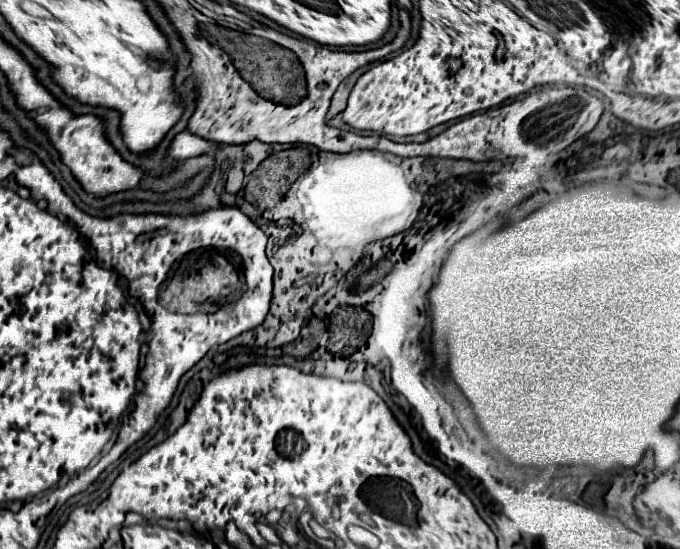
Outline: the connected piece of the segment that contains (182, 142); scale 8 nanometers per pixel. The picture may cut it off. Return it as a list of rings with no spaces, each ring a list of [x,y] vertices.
[[[183,131],[173,139],[169,155],[173,159],[189,159],[189,157],[199,157],[199,155],[205,155],[205,153],[213,153],[215,149],[217,149],[215,143],[209,143],[209,141],[197,137],[189,131]]]

